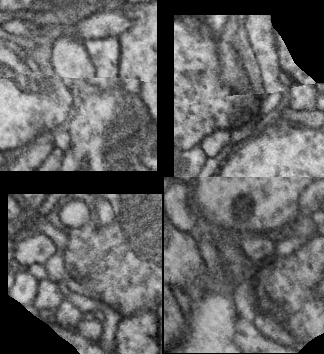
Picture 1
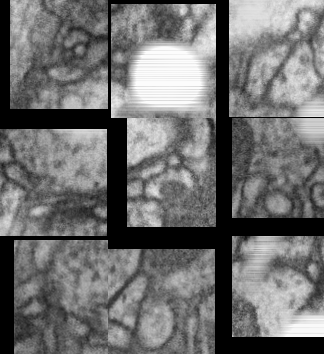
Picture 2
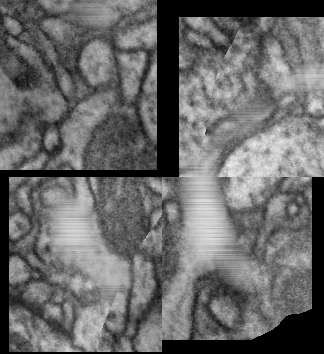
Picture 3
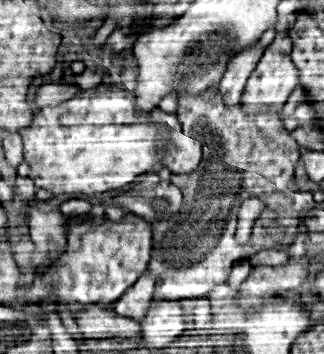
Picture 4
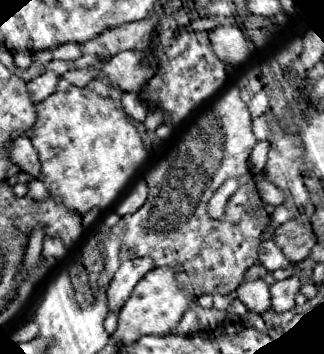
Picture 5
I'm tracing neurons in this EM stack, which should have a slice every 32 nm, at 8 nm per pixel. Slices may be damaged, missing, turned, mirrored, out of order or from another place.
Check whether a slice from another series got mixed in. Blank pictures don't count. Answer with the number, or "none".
none

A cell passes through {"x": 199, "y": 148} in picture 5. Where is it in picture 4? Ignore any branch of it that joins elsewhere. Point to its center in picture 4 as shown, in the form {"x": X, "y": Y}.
{"x": 193, "y": 252}

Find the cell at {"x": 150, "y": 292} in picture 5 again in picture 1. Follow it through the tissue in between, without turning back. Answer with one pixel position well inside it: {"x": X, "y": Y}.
{"x": 137, "y": 340}

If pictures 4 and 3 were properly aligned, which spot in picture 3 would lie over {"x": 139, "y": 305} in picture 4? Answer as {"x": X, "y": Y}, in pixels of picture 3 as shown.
{"x": 128, "y": 66}

